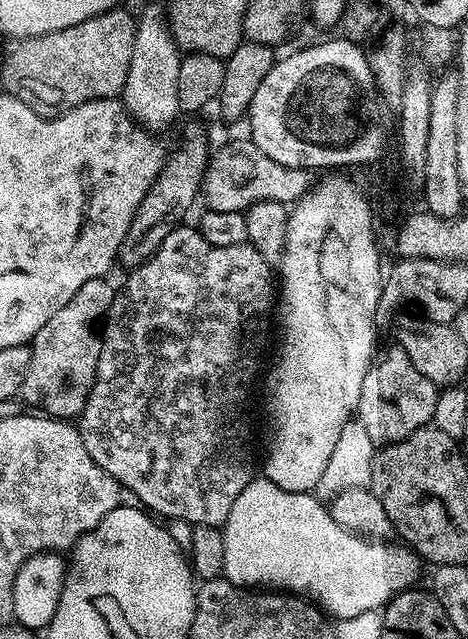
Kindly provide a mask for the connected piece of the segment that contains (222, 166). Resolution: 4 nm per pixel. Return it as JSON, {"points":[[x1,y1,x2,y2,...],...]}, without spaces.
{"points":[[227,142,220,150,210,151,207,170,203,173,201,202,208,210,246,212,259,201,294,204,312,185,312,171,289,168,285,164,277,164,277,160,269,160,269,156,265,156,265,152,261,152,255,142]]}

